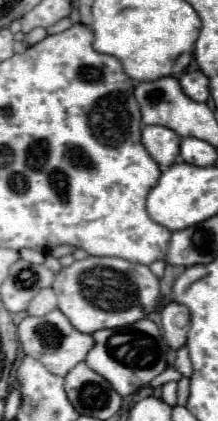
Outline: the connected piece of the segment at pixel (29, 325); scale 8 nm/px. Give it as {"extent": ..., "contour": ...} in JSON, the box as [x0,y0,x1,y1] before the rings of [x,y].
{"extent":[18,309,94,377],"contour":[[[54,309],[42,317],[24,317],[22,323],[18,325],[18,339],[26,355],[38,359],[50,373],[60,377],[64,377],[80,361],[84,361],[88,351],[94,347],[94,337],[74,329],[60,309]]]}

